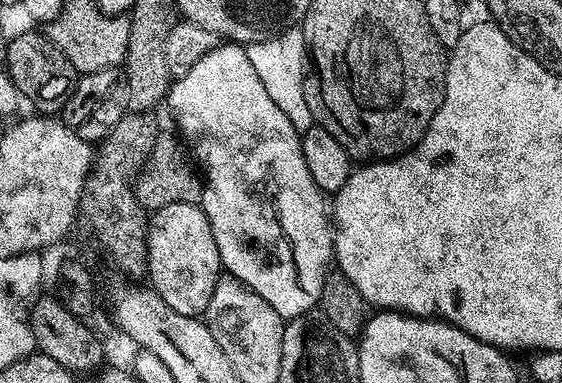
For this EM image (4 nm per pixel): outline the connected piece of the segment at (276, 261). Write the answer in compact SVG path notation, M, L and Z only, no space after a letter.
M227 41L222 45L217 45L209 53L205 53L205 57L201 57L201 61L197 61L197 65L193 65L193 69L189 69L189 73L185 73L183 79L172 82L165 103L166 106L171 106L172 117L175 118L176 125L183 130L182 138L185 143L185 138L187 138L186 146L188 148L191 146L195 150L194 158L196 160L199 158L203 162L204 169L207 170L201 206L205 217L209 217L209 225L213 229L213 241L217 241L217 253L222 270L226 274L232 275L233 278L240 279L246 287L253 289L253 293L257 293L265 301L269 301L269 305L273 305L273 309L277 309L277 313L284 321L314 312L320 306L323 287L328 283L327 266L332 266L335 250L333 219L329 214L329 203L328 200L327 203L323 200L326 199L324 192L320 191L318 185L313 181L313 173L309 173L309 165L305 165L301 132L294 127L285 112L277 107L272 97L269 97L265 85L261 83L261 77L257 75L257 70L253 69L253 64L249 61L246 46Z

